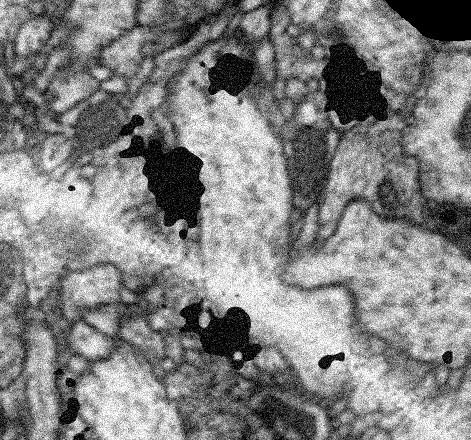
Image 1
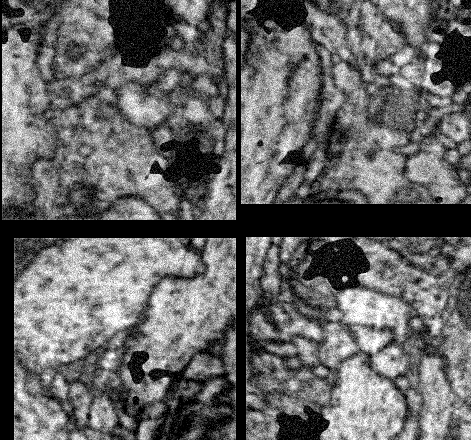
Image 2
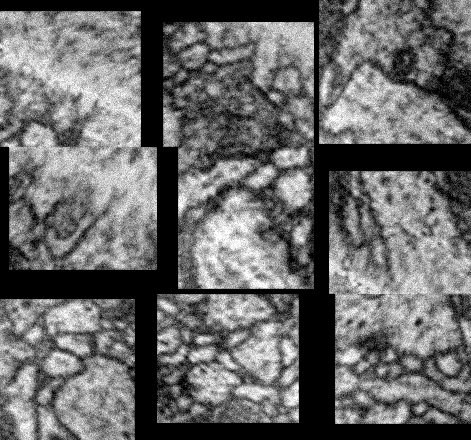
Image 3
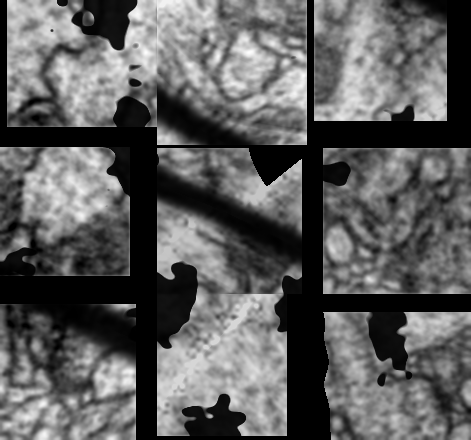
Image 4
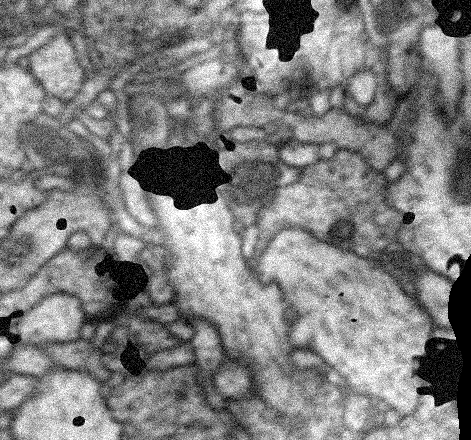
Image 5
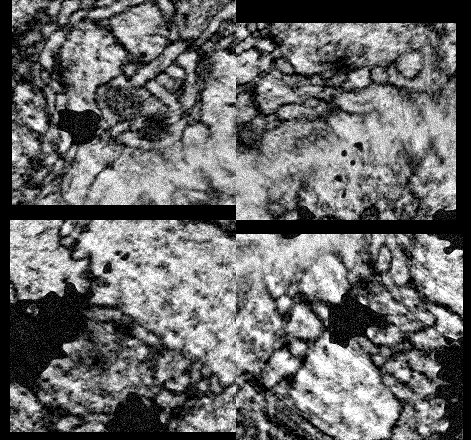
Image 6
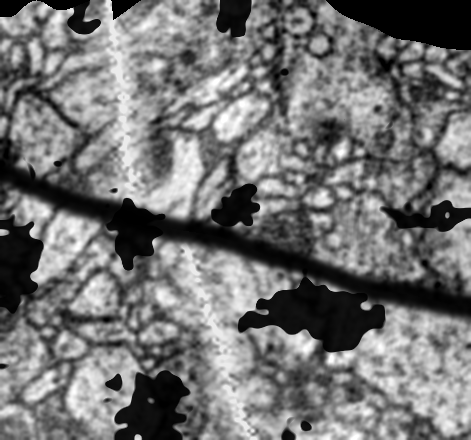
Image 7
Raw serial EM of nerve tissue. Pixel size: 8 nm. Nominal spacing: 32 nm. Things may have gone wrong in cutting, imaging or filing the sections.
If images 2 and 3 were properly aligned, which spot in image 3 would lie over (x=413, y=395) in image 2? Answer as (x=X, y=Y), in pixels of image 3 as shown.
(x=46, y=392)

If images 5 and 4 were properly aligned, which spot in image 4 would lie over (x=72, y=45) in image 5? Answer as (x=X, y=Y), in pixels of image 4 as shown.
(x=230, y=43)

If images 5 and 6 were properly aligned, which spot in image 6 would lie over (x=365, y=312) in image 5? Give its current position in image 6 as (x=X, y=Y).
(x=185, y=270)

